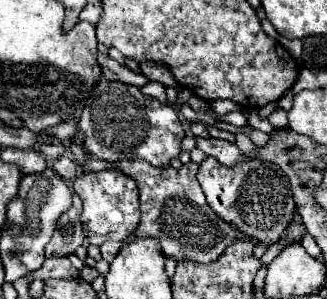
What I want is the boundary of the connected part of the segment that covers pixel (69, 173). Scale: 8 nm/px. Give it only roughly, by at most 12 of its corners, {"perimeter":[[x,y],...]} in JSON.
{"perimeter":[[68,156],[54,160],[52,168],[64,180],[76,176],[76,162]]}

